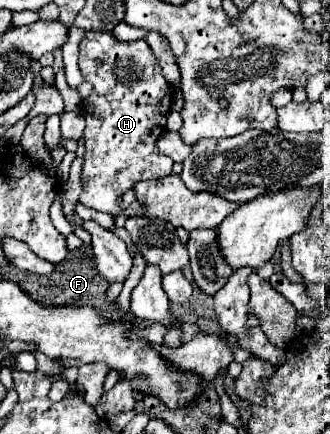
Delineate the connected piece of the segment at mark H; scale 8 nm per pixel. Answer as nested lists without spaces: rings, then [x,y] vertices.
[[[87,31],[83,41],[79,43],[79,69],[93,85],[93,95],[83,101],[83,115],[87,121],[83,139],[85,139],[85,163],[83,175],[87,177],[85,189],[79,197],[81,205],[91,209],[111,213],[111,215],[127,215],[135,217],[141,215],[141,205],[135,201],[127,211],[117,207],[117,197],[131,189],[137,181],[157,179],[171,173],[173,161],[157,151],[157,137],[165,131],[165,115],[171,109],[171,87],[165,77],[159,73],[159,63],[151,49],[143,49],[143,41],[117,41],[111,31]]]

